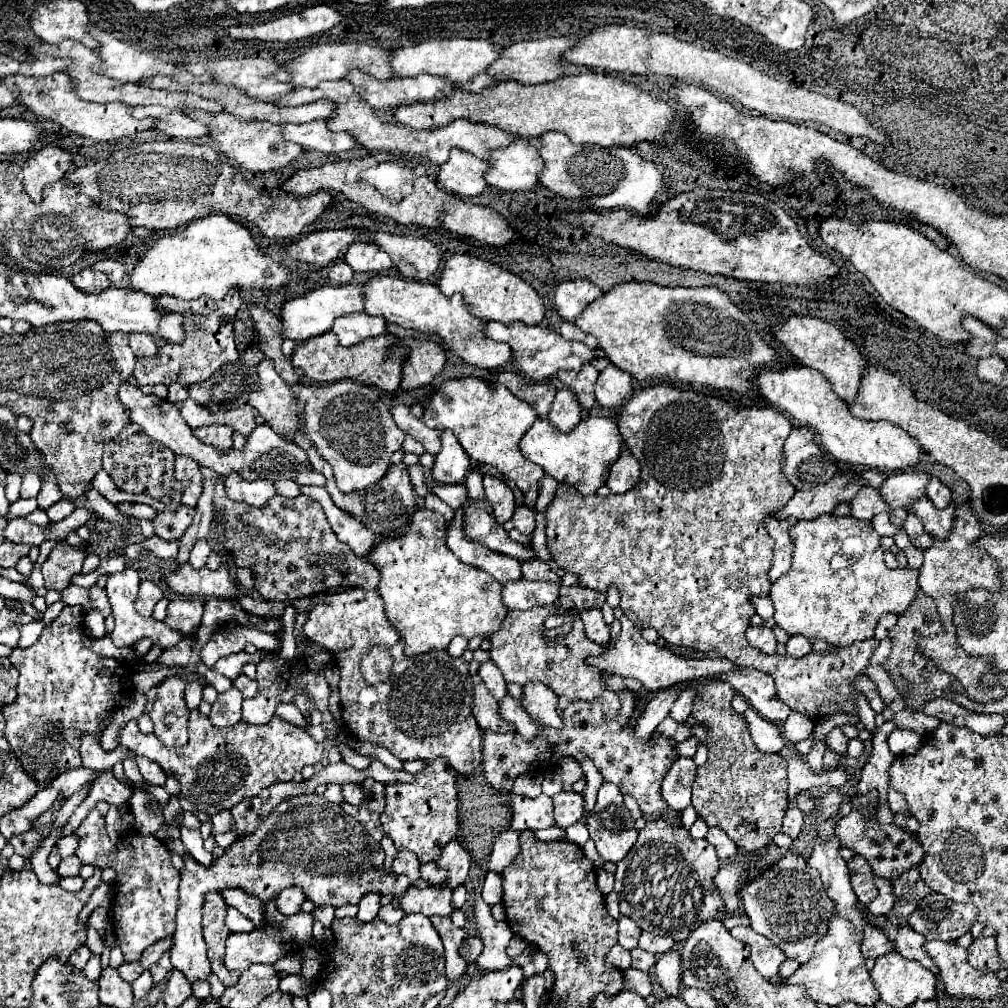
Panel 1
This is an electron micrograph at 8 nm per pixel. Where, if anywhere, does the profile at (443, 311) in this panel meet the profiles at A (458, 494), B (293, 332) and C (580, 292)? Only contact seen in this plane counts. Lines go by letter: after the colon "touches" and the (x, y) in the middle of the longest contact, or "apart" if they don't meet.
A: apart
B: touches (362, 298)
C: apart

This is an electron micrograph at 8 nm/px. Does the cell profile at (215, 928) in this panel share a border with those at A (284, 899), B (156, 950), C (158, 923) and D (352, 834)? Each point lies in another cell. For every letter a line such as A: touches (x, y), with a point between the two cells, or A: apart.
A: apart
B: apart
C: apart
D: touches (201, 928)

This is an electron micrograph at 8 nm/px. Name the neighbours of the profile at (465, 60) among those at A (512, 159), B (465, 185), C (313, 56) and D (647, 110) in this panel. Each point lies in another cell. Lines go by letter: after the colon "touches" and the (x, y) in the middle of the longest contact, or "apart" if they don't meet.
A: apart
B: apart
C: touches (389, 65)
D: touches (472, 91)

